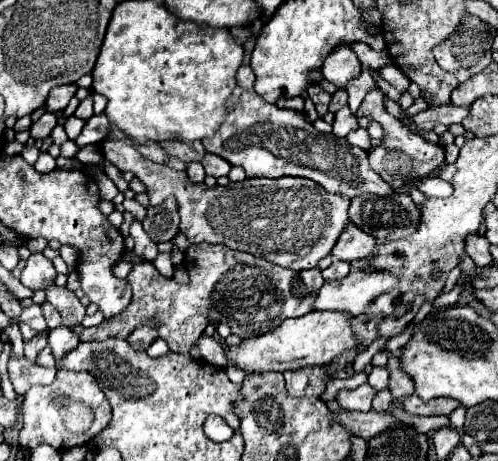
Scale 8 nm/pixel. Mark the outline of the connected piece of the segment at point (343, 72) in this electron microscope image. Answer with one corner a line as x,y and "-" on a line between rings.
350,44
340,46
322,64
324,78
336,86
336,92
330,102
330,112
336,114
340,108
348,106
348,92
346,84
352,82
356,76
360,76
360,60
356,60
356,54
352,52

